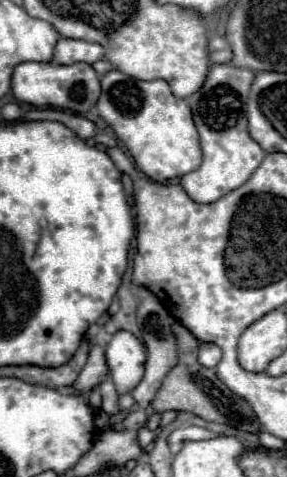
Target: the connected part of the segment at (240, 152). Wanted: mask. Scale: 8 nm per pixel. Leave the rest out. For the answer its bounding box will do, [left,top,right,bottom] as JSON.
[181,65,265,203]

